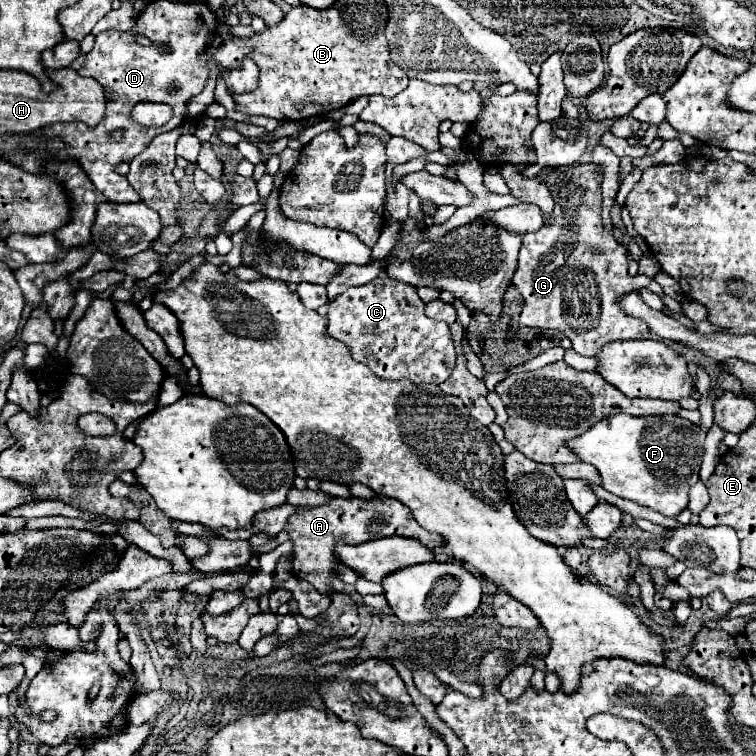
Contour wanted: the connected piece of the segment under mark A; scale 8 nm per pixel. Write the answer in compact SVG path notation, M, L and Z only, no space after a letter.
M351 496L351 498L331 498L329 504L321 504L321 506L299 506L299 510L293 516L289 516L285 530L295 550L293 574L313 584L315 590L321 594L327 594L331 580L335 580L333 566L337 566L339 560L335 558L333 550L337 542L363 544L367 540L395 536L395 532L409 532L409 538L417 538L425 546L439 544L445 540L441 534L427 532L425 528L421 528L413 520L409 508L393 498L367 502L367 500Z

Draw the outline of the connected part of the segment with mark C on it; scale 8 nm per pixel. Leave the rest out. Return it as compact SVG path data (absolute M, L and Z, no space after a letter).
M375 278L363 286L351 286L335 300L329 302L327 314L327 332L335 340L343 342L353 360L367 364L383 380L403 380L443 384L449 378L449 372L455 368L455 344L445 322L435 322L423 314L423 300L417 296L417 290L405 282L393 278Z

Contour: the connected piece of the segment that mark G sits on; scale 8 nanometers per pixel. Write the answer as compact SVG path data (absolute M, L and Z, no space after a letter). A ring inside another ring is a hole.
M593 162L579 164L567 172L559 168L545 176L545 180L555 200L553 220L551 226L523 236L519 266L513 276L513 284L525 300L519 326L559 330L571 340L573 350L583 356L595 356L605 344L615 340L649 338L649 326L627 316L619 306L619 298L625 292L646 287L652 279L641 274L629 275L627 248L603 226L603 168ZM595 182L597 186L593 186Z

